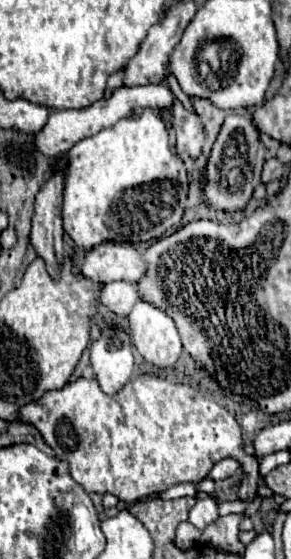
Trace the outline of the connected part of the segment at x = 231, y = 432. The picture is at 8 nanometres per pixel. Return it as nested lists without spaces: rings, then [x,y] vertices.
[[[138,375],[134,381],[126,383],[122,391],[110,397],[102,393],[96,379],[88,381],[80,377],[76,381],[70,381],[64,389],[44,393],[38,401],[24,405],[18,411],[16,421],[30,423],[42,433],[44,441],[54,449],[54,453],[68,463],[72,479],[80,487],[84,487],[88,495],[112,493],[120,501],[126,501],[130,505],[134,501],[158,495],[176,483],[202,481],[218,461],[232,457],[244,467],[239,500],[250,503],[256,497],[260,479],[258,459],[244,453],[240,425],[224,407],[206,399],[190,385],[170,383],[158,375]]]

